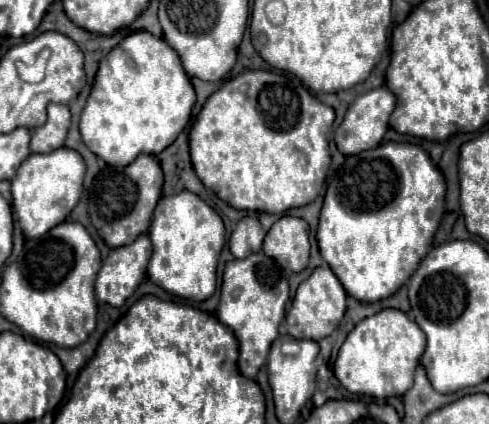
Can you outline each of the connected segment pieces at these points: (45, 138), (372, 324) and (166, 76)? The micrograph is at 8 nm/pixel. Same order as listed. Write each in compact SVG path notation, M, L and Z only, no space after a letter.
M48 104L48 120L32 132L32 152L52 152L64 146L70 126L70 110L64 104Z
M386 308L374 316L368 316L356 324L340 346L334 362L334 376L352 394L368 394L374 398L402 396L414 376L414 368L424 352L426 336L404 312Z
M138 30L126 36L100 60L92 92L82 110L80 134L84 144L98 158L108 162L110 166L124 168L138 154L160 154L164 148L168 148L190 122L194 102L196 92L182 68L182 62L178 60L178 52L174 52L174 48L170 48L164 38L156 38L150 32Z

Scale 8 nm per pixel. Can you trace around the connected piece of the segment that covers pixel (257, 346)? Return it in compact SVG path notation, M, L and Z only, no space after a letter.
M264 252L250 254L242 260L230 260L222 272L222 288L220 288L220 304L216 316L222 324L226 324L240 342L240 358L238 368L242 376L256 378L258 370L266 362L270 352L270 344L278 338L278 326L284 320L286 302L290 300L288 276L280 268L276 260L270 260Z

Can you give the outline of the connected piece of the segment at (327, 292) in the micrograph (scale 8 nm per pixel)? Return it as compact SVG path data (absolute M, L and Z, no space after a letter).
M318 266L310 278L306 278L292 300L292 306L286 314L286 330L296 340L322 340L330 336L336 326L340 324L346 310L346 292L340 284L340 280L334 276L334 272L328 266Z

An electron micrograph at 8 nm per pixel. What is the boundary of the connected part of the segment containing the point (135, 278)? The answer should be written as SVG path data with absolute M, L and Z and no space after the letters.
M148 234L138 236L128 246L114 248L98 272L96 298L110 306L122 306L146 278L150 256L152 244Z

